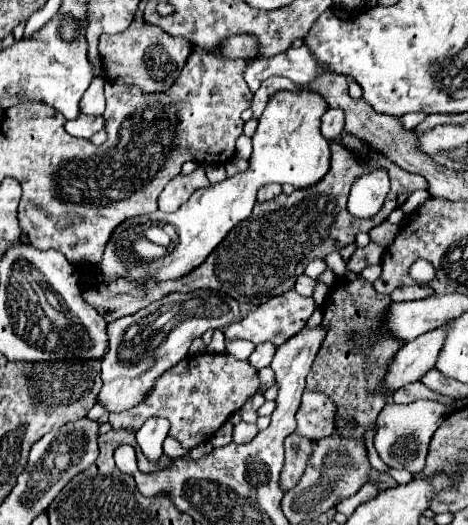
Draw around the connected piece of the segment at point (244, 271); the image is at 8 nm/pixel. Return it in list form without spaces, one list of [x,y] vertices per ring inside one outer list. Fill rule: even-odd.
[[[339,141],[331,143],[331,169],[325,175],[325,179],[319,181],[317,187],[305,189],[305,191],[293,191],[289,197],[281,195],[271,201],[267,201],[267,207],[263,203],[255,203],[255,209],[251,213],[251,219],[247,217],[241,221],[241,225],[235,225],[225,241],[217,245],[217,249],[211,253],[209,259],[205,259],[205,265],[201,269],[195,269],[189,273],[189,277],[181,277],[181,281],[163,281],[161,285],[149,285],[151,289],[145,289],[147,293],[139,293],[141,289],[133,289],[127,281],[93,281],[91,287],[83,289],[83,299],[97,309],[109,323],[113,319],[119,319],[123,315],[137,313],[149,301],[157,301],[165,297],[171,291],[195,291],[195,289],[213,289],[221,291],[239,303],[251,303],[261,305],[261,301],[269,301],[269,297],[277,297],[289,289],[293,289],[297,277],[305,271],[309,261],[313,259],[325,259],[331,251],[339,251],[345,245],[355,241],[355,235],[359,231],[369,231],[377,227],[381,221],[389,217],[389,213],[397,207],[401,207],[407,197],[417,191],[427,189],[427,181],[421,175],[413,175],[397,167],[393,161],[373,155],[369,163],[359,163],[353,153],[349,153],[345,147],[341,147]],[[375,167],[385,167],[391,181],[391,191],[385,199],[383,209],[373,219],[357,219],[347,211],[347,197],[351,191],[353,181],[359,175],[365,175]]]

